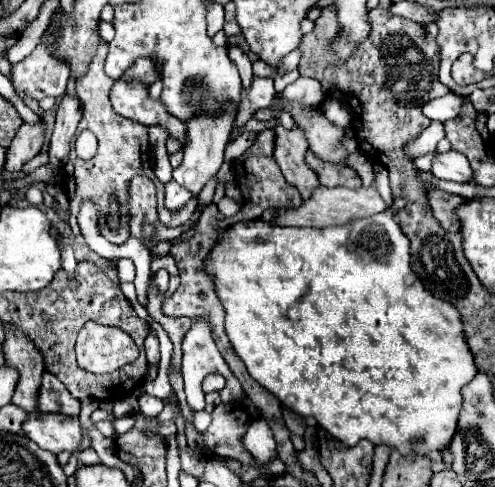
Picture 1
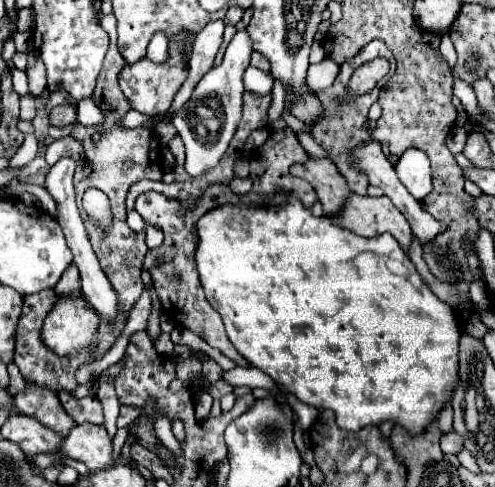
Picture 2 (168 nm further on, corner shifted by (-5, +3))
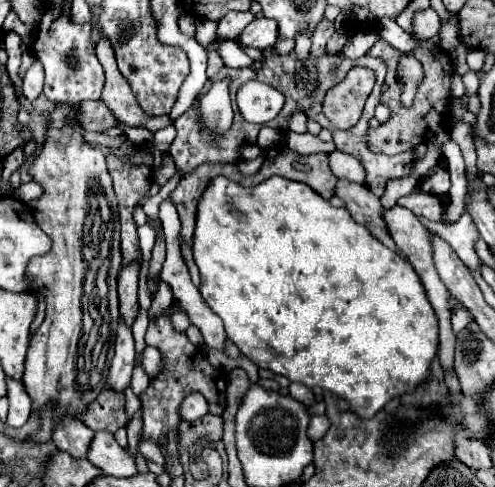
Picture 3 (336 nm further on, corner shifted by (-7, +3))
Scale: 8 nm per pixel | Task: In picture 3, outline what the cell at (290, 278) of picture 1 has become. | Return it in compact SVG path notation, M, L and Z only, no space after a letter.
M273 175L267 181L259 183L257 187L245 189L225 177L215 177L215 181L211 181L211 189L207 189L207 193L203 193L203 201L199 201L195 235L193 235L193 259L195 255L197 255L197 267L201 273L199 291L205 303L223 319L227 337L257 367L261 369L267 367L273 373L279 373L287 377L289 381L303 383L307 387L321 387L325 391L331 391L337 397L345 399L351 411L359 417L373 417L391 399L403 393L413 393L419 385L427 383L431 375L431 363L435 359L435 351L439 345L439 323L437 323L435 309L431 307L425 295L421 279L417 277L415 269L405 257L397 255L395 251L385 247L381 241L371 237L371 233L363 229L361 225L357 225L345 209L331 207L329 201L319 197L319 193L315 193L311 187Z

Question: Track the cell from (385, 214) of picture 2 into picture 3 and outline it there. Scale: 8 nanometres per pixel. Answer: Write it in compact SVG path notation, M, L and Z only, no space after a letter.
M391 207L391 209L383 209L383 221L387 225L387 231L391 235L391 239L395 241L397 249L403 251L407 255L407 259L411 261L411 265L415 267L421 283L425 285L425 291L427 291L427 297L437 313L437 319L439 319L439 363L443 367L445 373L449 373L453 369L453 353L455 353L455 333L451 329L451 307L449 307L449 291L445 289L445 285L441 283L439 275L435 273L435 267L431 265L431 241L429 241L429 233L427 229L423 227L423 223L419 221L419 217L415 217L409 209L405 207Z

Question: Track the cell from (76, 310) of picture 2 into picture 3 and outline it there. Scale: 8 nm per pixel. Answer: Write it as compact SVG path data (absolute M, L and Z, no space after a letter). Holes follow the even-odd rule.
M57 105L49 119L49 133L47 141L43 145L43 151L35 157L31 165L31 177L43 185L45 193L33 203L35 219L39 221L39 227L45 229L45 233L53 239L51 255L47 257L35 257L35 261L29 263L29 277L35 281L35 293L45 297L45 321L31 337L27 361L25 361L25 375L23 385L27 393L33 399L33 409L43 409L49 401L57 401L59 407L43 411L43 423L41 429L31 435L35 441L49 441L53 423L61 415L75 415L77 411L83 411L85 405L89 405L99 389L107 383L107 373L113 357L113 343L115 343L115 321L119 317L119 305L117 305L117 275L121 269L121 253L119 253L119 215L117 200L113 190L112 179L107 173L105 155L101 151L91 149L81 133L75 133L65 119L75 119L75 105ZM99 182L103 192L108 197L103 197L99 189L95 189L95 197L91 197L91 213L89 213L89 185Z

